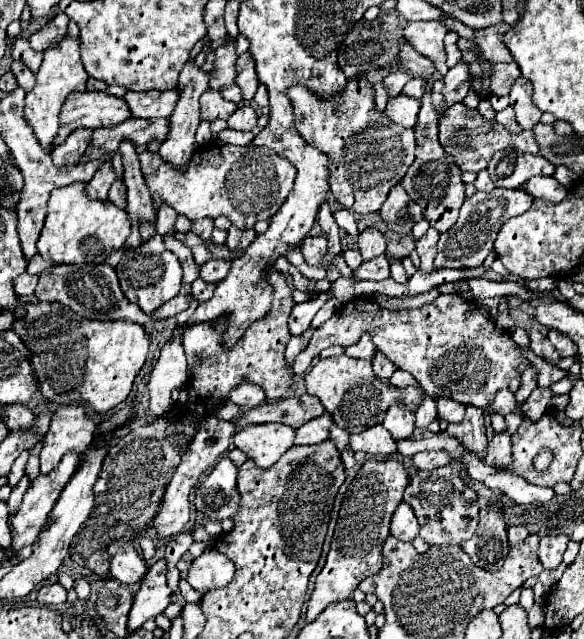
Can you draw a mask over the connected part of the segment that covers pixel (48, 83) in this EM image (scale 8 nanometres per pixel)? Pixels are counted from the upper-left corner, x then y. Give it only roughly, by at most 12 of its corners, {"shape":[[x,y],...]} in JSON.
{"shape":[[81,38],[47,48],[37,84],[25,98],[25,120],[51,150],[59,110],[89,76]]}

